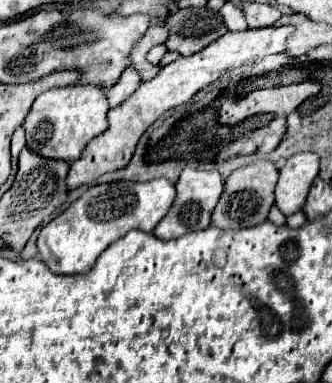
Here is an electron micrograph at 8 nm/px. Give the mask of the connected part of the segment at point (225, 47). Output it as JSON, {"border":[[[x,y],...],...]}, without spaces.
{"border":[[[291,25],[285,27],[261,27],[261,29],[245,29],[245,31],[235,31],[235,33],[225,33],[223,37],[219,37],[217,41],[213,41],[211,45],[207,45],[205,49],[201,49],[199,53],[191,55],[191,57],[179,57],[177,61],[169,63],[163,67],[163,71],[151,79],[151,81],[143,81],[139,85],[139,89],[127,99],[123,101],[119,107],[109,111],[109,129],[95,137],[83,151],[81,159],[71,163],[69,175],[67,175],[67,187],[75,189],[79,185],[91,183],[97,177],[109,173],[109,171],[117,171],[125,165],[129,165],[135,147],[141,139],[141,135],[169,109],[187,103],[197,91],[201,91],[203,87],[207,87],[209,83],[213,83],[215,79],[219,79],[223,73],[247,65],[251,61],[263,59],[267,55],[273,53],[283,53],[285,51],[285,41],[287,37],[293,33]]]}

